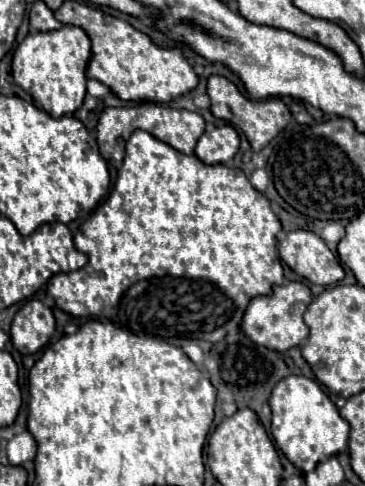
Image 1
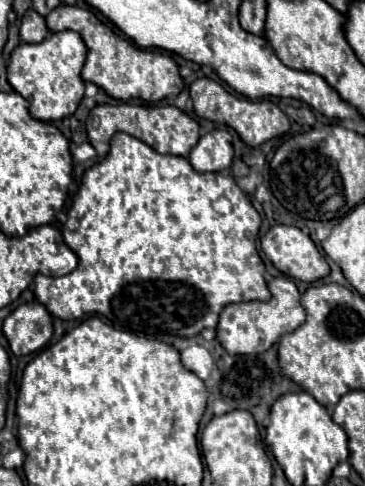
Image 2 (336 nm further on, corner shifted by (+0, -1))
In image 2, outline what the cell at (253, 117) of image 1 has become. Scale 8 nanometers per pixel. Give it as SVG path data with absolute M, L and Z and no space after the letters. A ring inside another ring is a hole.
M207 77L193 81L189 87L189 95L193 99L193 109L195 109L197 117L217 121L217 123L225 123L225 125L233 127L239 133L239 137L251 147L257 147L257 145L261 145L273 137L279 137L279 135L287 133L291 127L287 115L275 103L239 99L239 97L231 95L229 91L225 91L219 83L215 83L213 79L207 79Z

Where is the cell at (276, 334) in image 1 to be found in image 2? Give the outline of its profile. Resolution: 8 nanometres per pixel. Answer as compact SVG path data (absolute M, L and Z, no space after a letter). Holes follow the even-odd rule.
M275 277L269 283L269 291L271 291L271 299L267 303L263 301L247 301L247 303L231 303L227 305L221 313L219 313L219 323L217 323L217 341L221 343L221 347L229 353L229 355L257 355L267 351L271 345L275 345L279 341L281 335L295 331L299 325L305 323L305 309L299 303L299 291L295 287L295 283L287 277Z

